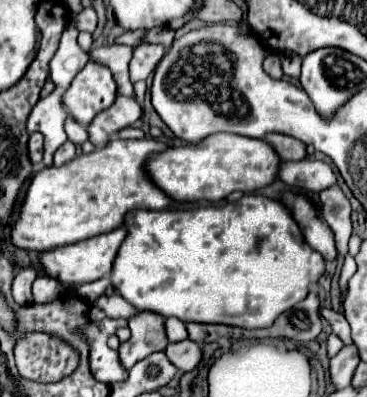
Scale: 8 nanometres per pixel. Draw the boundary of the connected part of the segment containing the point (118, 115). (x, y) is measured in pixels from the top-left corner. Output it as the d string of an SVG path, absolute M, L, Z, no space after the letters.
M117 95L115 103L109 109L101 111L87 127L89 141L95 147L103 147L103 145L107 145L107 141L111 141L111 135L133 125L139 117L141 117L141 107L139 107L137 99Z

